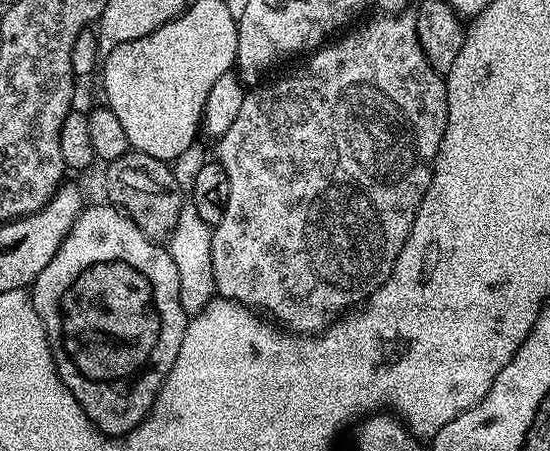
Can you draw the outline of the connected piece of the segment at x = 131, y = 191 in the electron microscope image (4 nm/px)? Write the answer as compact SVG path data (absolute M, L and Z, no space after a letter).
M129 151L121 159L110 162L106 169L106 200L134 219L146 237L170 238L185 207L185 189L177 183L174 168L166 161L153 159L153 155Z

